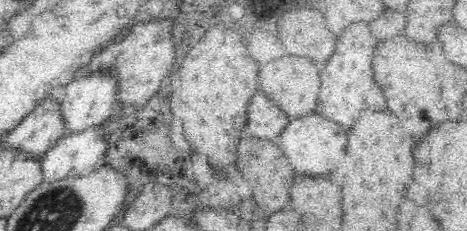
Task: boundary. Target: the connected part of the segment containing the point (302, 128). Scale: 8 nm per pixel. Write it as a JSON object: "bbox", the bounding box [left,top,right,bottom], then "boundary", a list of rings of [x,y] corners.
{"bbox":[278,115,346,173],"boundary":[[[306,115],[292,119],[284,131],[278,135],[280,147],[286,155],[286,159],[298,169],[298,171],[308,171],[308,173],[322,173],[330,171],[334,165],[330,165],[330,159],[338,159],[338,155],[344,155],[346,147],[346,129],[340,127],[338,123],[332,123],[330,119],[322,115]]]}

